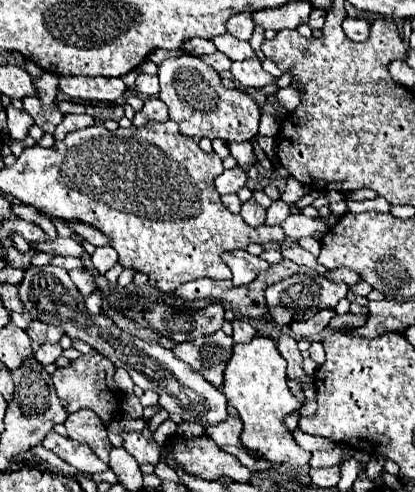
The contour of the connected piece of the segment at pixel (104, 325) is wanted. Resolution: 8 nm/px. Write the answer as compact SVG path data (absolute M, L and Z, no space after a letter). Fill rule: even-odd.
M54 265L30 267L24 273L24 279L18 289L26 311L34 319L60 325L68 337L92 345L100 355L108 357L116 367L126 369L138 387L156 389L156 393L160 395L160 405L170 415L180 415L184 421L200 423L204 429L208 425L216 425L228 419L226 397L216 387L212 387L202 375L198 375L186 363L176 359L170 349L164 349L160 345L150 345L134 335L126 335L106 315L98 315L98 317L88 315L84 307L84 297L78 293L76 285L70 281L68 273L62 267L54 267Z

